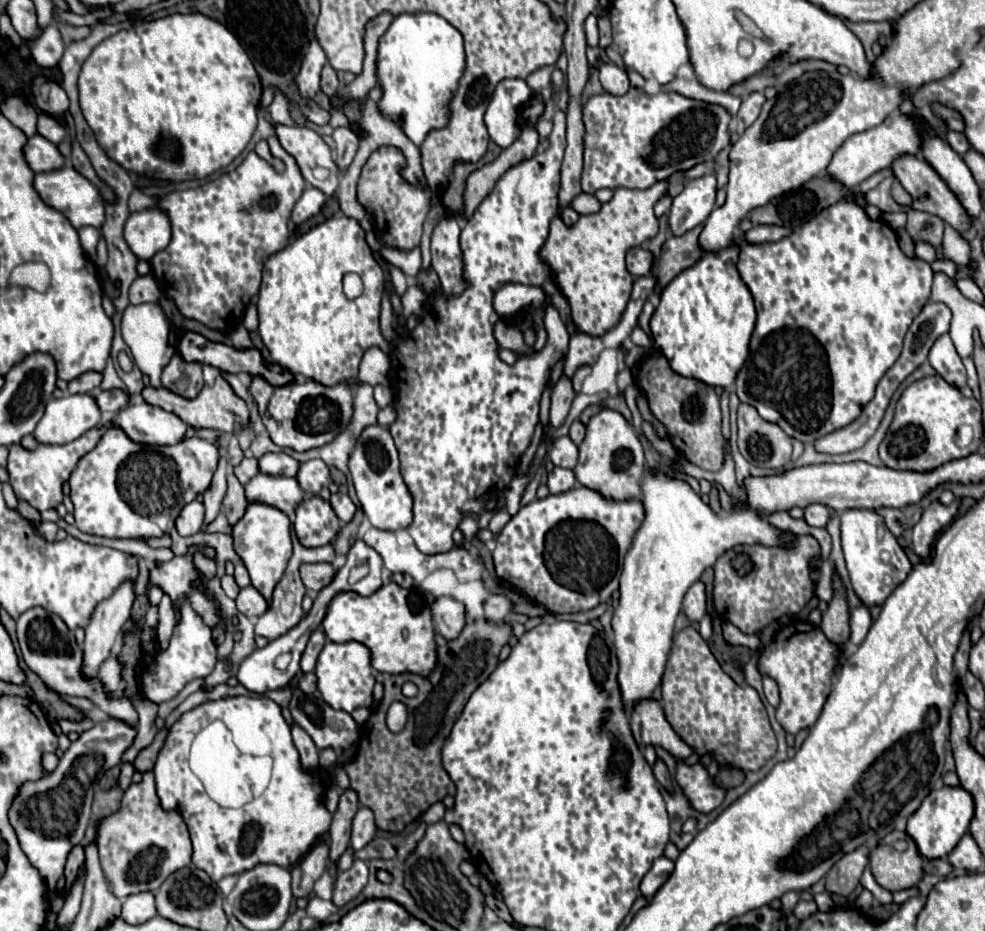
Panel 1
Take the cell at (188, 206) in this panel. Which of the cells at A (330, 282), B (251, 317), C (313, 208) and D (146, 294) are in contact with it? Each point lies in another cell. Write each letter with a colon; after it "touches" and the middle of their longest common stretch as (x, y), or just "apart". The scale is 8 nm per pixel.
A: touches (266, 261)
B: touches (244, 312)
C: touches (295, 204)
D: touches (157, 283)

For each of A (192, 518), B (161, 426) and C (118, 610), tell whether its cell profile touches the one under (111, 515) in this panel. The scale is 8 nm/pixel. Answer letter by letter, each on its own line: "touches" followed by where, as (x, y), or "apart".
A: touches (181, 510)
B: touches (139, 442)
C: apart

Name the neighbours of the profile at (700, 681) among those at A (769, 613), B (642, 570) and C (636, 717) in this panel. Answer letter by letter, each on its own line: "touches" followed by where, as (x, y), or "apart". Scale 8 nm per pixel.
A: apart
B: touches (667, 659)
C: touches (671, 727)

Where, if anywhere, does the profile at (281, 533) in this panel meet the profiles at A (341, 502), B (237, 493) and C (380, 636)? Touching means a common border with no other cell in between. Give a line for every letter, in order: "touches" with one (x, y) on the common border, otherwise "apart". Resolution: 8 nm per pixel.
A: apart
B: touches (243, 514)
C: apart

